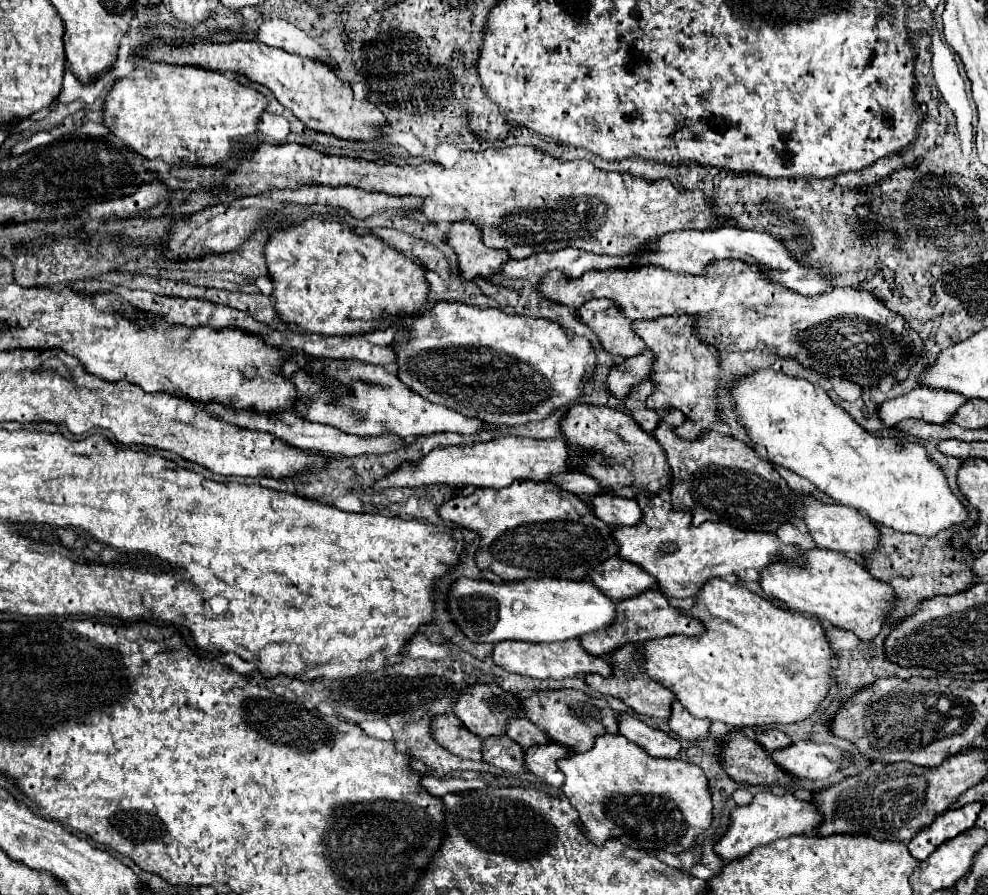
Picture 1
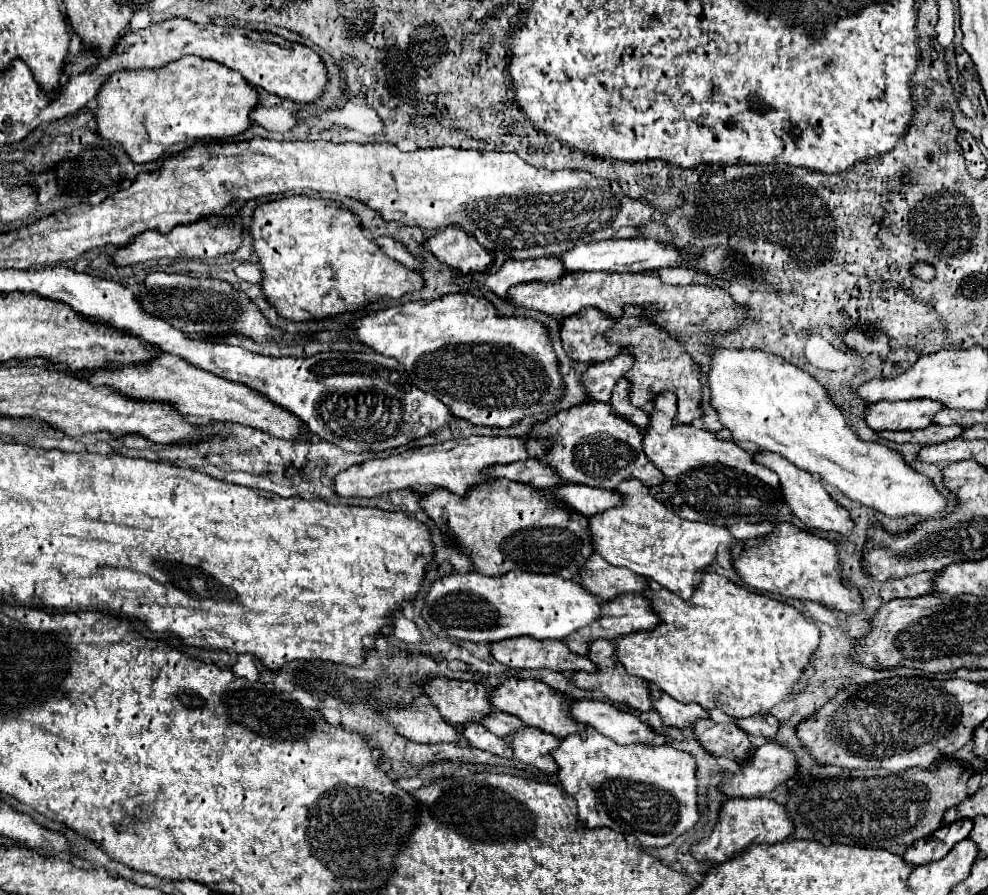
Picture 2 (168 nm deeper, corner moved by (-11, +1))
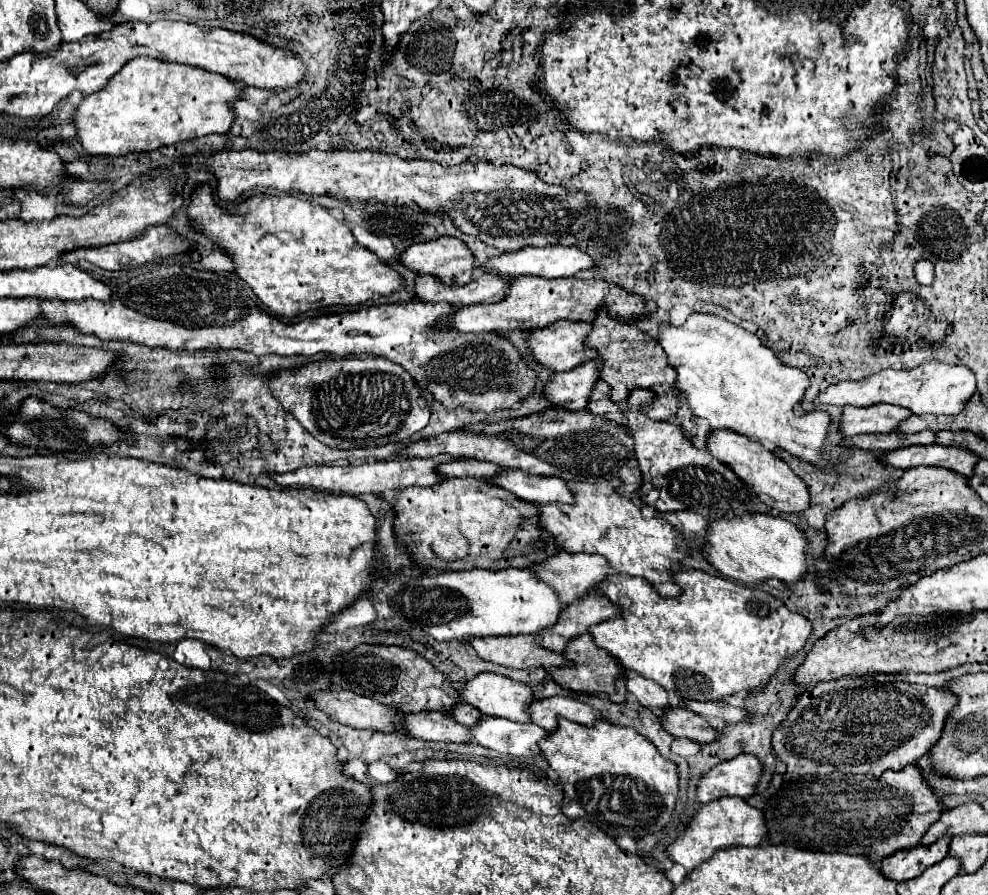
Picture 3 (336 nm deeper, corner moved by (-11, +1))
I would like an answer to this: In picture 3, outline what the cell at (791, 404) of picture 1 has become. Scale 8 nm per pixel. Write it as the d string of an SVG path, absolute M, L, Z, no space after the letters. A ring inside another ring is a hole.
M690 314L682 326L662 324L658 342L678 372L678 388L688 394L692 412L706 418L712 428L728 428L754 438L768 448L782 448L822 472L830 468L824 454L830 414L806 412L800 402L810 386L808 376L792 366L780 364L776 354L754 334L726 322L720 316Z

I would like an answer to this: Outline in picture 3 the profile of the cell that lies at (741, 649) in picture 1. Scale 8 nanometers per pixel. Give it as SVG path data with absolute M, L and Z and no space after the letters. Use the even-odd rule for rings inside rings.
M684 570L676 574L674 580L682 586L680 598L662 598L656 590L652 590L652 586L648 586L648 582L644 582L644 578L628 574L608 576L600 584L600 590L608 594L612 602L622 604L622 618L592 626L590 634L594 636L596 646L608 650L624 668L654 680L666 692L672 692L682 700L722 702L726 696L736 692L750 692L764 686L780 666L804 648L812 632L808 618L790 610L782 600L764 590L736 584L702 570Z

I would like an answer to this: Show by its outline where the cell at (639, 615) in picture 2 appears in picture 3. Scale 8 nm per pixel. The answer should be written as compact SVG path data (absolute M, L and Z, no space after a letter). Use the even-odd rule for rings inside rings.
M602 592L588 594L562 610L558 624L542 632L540 644L556 654L562 654L569 640L588 632L590 626L618 618L620 614L620 606L610 602Z

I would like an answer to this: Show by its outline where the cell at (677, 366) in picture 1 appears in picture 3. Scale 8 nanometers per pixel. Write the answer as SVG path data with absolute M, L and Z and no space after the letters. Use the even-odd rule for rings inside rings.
M598 310L592 324L594 328L586 338L586 344L596 348L598 358L604 360L600 378L610 384L610 398L616 404L624 404L628 400L628 392L644 386L648 386L648 390L656 390L656 386L660 386L660 390L672 390L672 394L680 398L680 390L676 390L676 370L668 366L668 356L660 350L660 342L656 342L654 336L640 332L636 324L610 318L608 310Z

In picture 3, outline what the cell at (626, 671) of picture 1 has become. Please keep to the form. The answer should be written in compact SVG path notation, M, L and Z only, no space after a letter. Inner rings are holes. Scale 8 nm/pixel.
M582 634L578 638L570 640L568 646L566 646L566 650L564 650L564 658L572 660L574 666L572 668L550 670L552 680L558 682L562 688L572 690L572 692L588 692L588 694L606 698L606 700L616 702L616 704L626 702L626 698L628 698L628 690L626 690L628 676L626 676L626 670L616 662L616 658L612 658L608 654L608 650L598 648L594 644L594 638L590 634Z

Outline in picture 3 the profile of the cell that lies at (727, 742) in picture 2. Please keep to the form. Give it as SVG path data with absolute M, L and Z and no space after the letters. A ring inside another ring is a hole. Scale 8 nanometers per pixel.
M670 708L662 722L674 738L688 738L698 744L708 744L716 740L716 728L692 710Z

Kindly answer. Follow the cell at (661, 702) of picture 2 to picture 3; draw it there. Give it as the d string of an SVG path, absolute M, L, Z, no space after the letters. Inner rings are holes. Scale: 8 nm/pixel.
M626 672L626 674L628 674L628 692L634 694L642 706L654 708L654 710L668 710L670 708L668 694L662 686L638 676L636 672Z

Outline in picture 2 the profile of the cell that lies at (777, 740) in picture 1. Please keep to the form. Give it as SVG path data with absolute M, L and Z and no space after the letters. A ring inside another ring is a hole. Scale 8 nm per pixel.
M758 714L754 718L736 718L736 724L752 736L764 736L772 738L772 734L778 732L778 720L772 714Z

